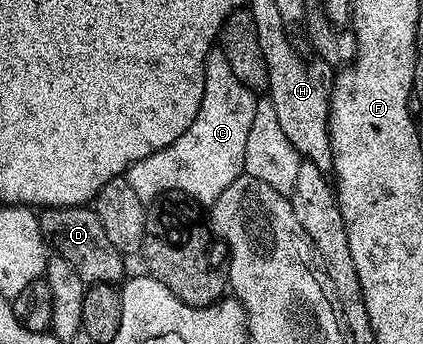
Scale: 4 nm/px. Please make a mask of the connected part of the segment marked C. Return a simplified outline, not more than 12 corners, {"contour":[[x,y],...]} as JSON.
{"contour":[[205,60],[203,102],[171,146],[124,177],[147,206],[202,206],[245,171],[254,89]]}

